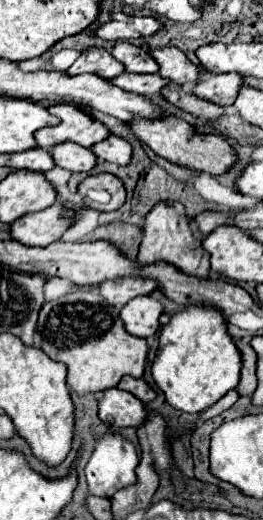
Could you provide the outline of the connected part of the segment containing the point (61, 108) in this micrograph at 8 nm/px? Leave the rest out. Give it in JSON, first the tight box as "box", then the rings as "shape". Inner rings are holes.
{"box":[35,104,109,150],"shape":[[[55,104],[47,108],[49,114],[61,118],[57,126],[41,128],[35,132],[37,146],[49,150],[51,146],[59,142],[75,142],[83,148],[91,148],[93,144],[101,142],[105,136],[109,136],[109,130],[93,120],[89,114],[85,114],[81,108],[73,104]]]}

